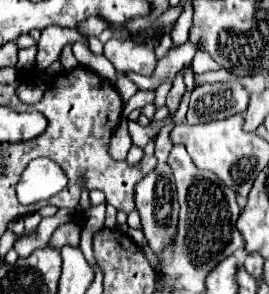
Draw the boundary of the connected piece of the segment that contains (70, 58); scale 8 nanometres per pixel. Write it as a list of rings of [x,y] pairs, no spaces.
[[[67,44],[61,53],[60,62],[62,63],[66,71],[70,71],[73,68],[77,67],[78,62],[72,53],[72,44]]]

